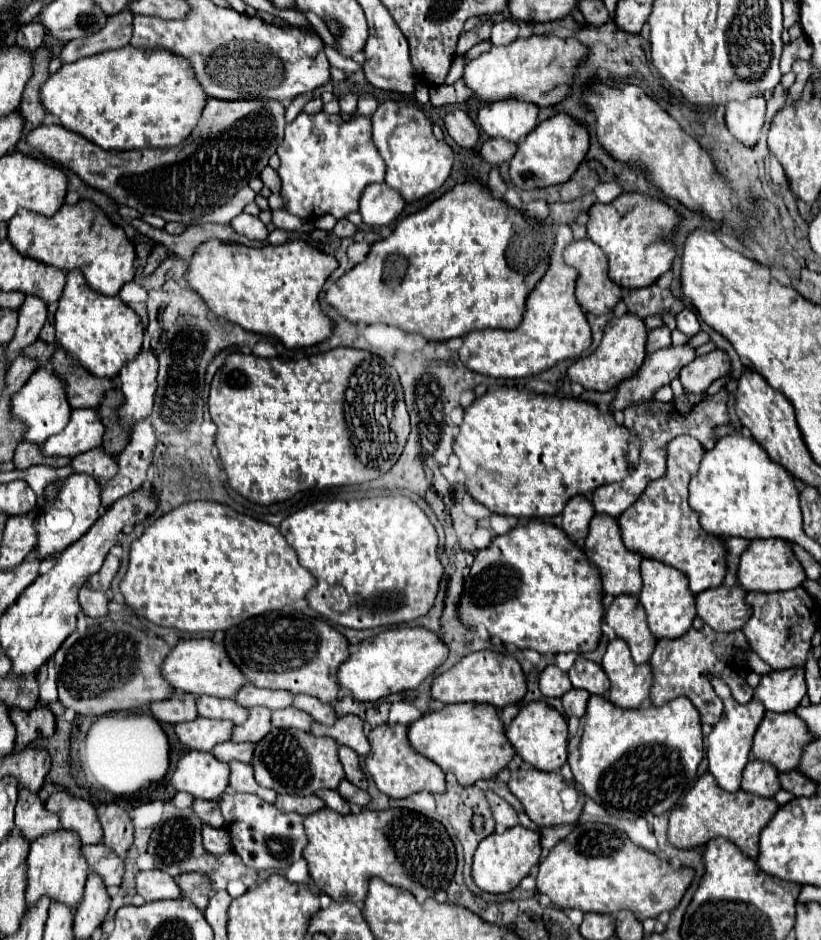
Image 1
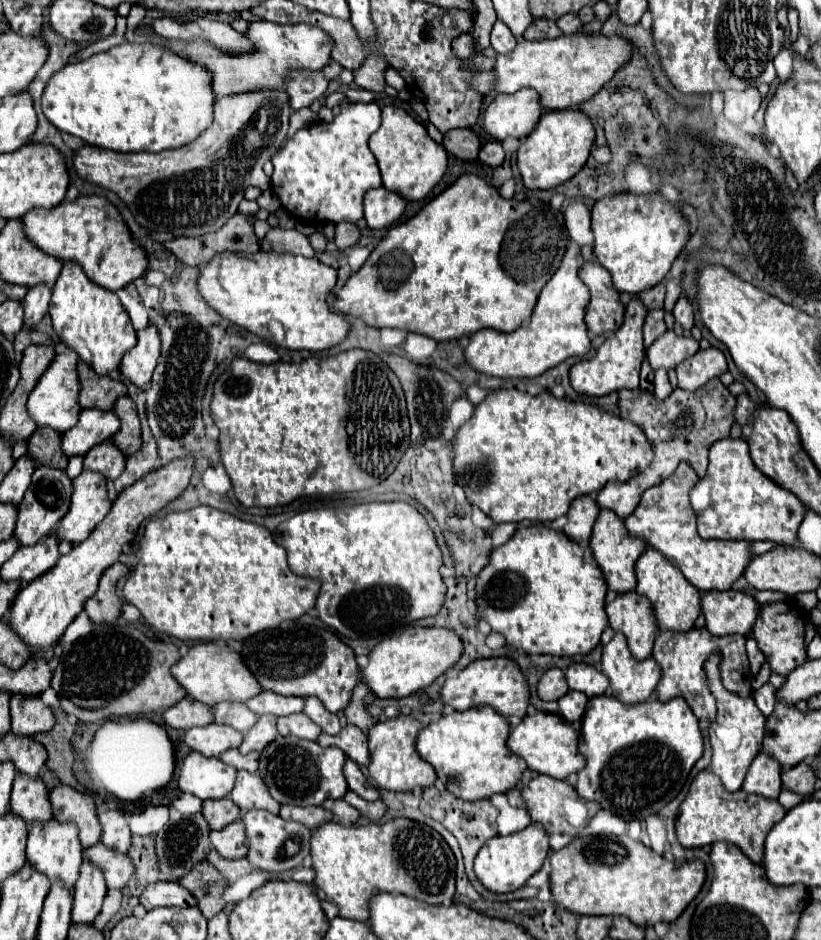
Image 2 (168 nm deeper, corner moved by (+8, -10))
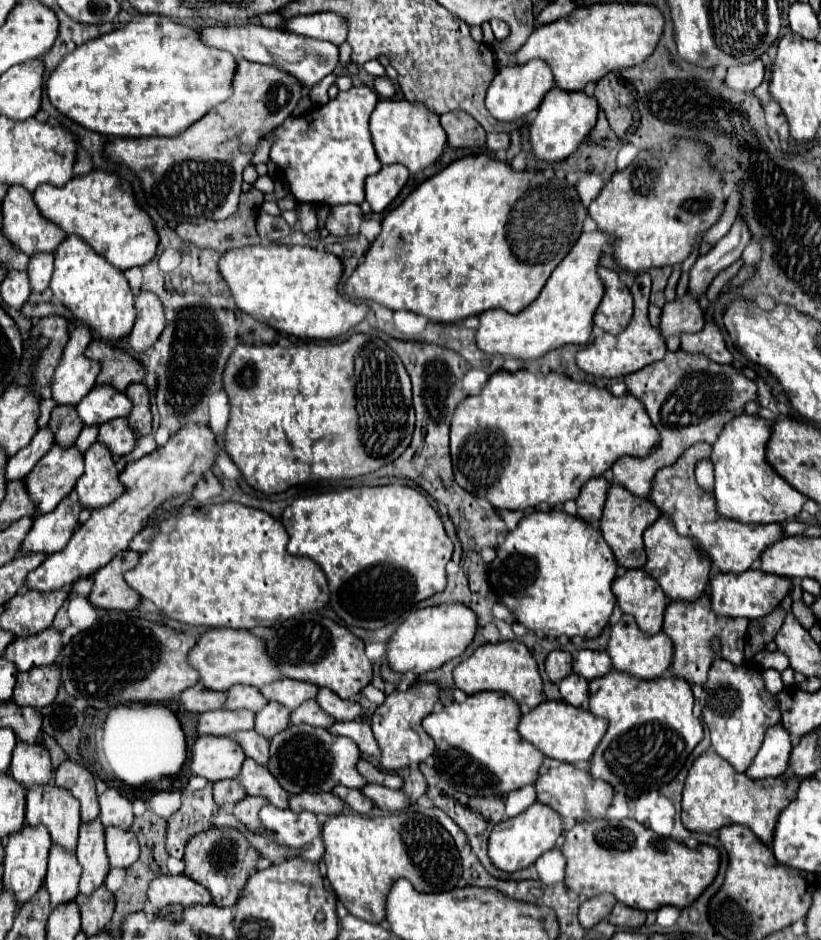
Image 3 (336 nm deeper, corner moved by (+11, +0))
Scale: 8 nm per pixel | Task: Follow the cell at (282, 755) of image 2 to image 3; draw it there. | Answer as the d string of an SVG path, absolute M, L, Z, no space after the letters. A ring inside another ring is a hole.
M299 724L289 726L271 738L271 760L267 768L289 794L331 792L337 784L349 788L361 788L367 784L357 770L359 758L361 752L353 740L345 736L333 736L325 728Z

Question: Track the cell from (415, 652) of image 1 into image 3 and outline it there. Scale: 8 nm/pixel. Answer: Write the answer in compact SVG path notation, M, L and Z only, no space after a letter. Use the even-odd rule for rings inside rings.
M459 602L439 604L431 608L415 610L407 616L405 622L399 624L395 634L389 640L387 662L395 672L415 672L425 674L429 670L441 668L445 662L457 658L465 652L465 648L473 642L477 632L477 614Z

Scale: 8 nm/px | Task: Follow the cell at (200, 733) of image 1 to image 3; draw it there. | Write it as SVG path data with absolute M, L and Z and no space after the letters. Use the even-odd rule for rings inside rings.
M213 710L199 716L199 734L211 736L233 736L239 730L253 730L255 712L251 710Z

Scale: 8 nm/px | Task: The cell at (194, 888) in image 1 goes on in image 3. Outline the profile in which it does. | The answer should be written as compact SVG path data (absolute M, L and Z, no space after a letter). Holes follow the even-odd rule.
M213 828L193 836L187 842L183 860L185 860L185 874L195 882L203 884L211 892L215 906L233 906L237 902L241 888L247 884L249 874L255 872L257 858L259 858L259 850L253 848L237 828L225 828L225 830Z

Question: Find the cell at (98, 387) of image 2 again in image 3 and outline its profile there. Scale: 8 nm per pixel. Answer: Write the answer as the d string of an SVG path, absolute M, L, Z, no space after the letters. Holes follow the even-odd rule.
M99 338L89 344L85 356L101 362L97 384L111 384L113 388L123 392L129 384L145 380L145 370L137 358L117 346L105 346L105 342L101 342Z

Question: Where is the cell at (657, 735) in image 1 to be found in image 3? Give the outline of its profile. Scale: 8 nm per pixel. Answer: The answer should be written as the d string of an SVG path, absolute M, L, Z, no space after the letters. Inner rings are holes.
M611 670L589 682L589 710L595 716L609 720L609 728L591 758L589 772L593 778L609 782L615 792L627 796L661 790L669 784L703 738L703 726L693 716L691 686L677 676L661 676L641 682L639 678Z

